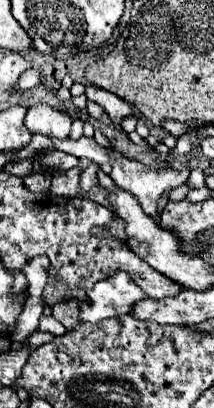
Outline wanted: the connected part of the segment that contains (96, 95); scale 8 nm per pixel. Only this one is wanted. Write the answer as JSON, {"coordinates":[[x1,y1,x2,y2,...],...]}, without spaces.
{"coordinates":[[88,85,88,87,86,87,86,97,88,97,90,101,96,101,98,105,102,105,102,107,106,109,106,113,110,115,110,119,112,119,116,125,120,125,120,121,122,121,124,117,134,115,132,107,130,107,126,101,122,101,122,99,116,97,114,93,102,91,102,89,94,87,94,85]]}

